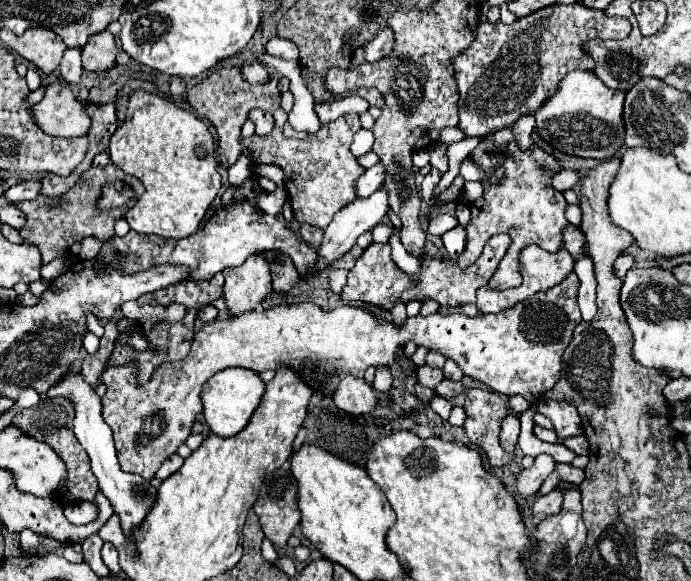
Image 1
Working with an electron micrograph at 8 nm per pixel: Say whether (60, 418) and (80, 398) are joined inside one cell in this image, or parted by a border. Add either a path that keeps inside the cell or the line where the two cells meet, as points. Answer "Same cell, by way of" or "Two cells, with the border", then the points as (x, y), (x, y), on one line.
Two cells, with the border (48, 397), (66, 398), (73, 404), (73, 432), (79, 444), (85, 449), (86, 455), (89, 455), (91, 470), (98, 480), (99, 488)

